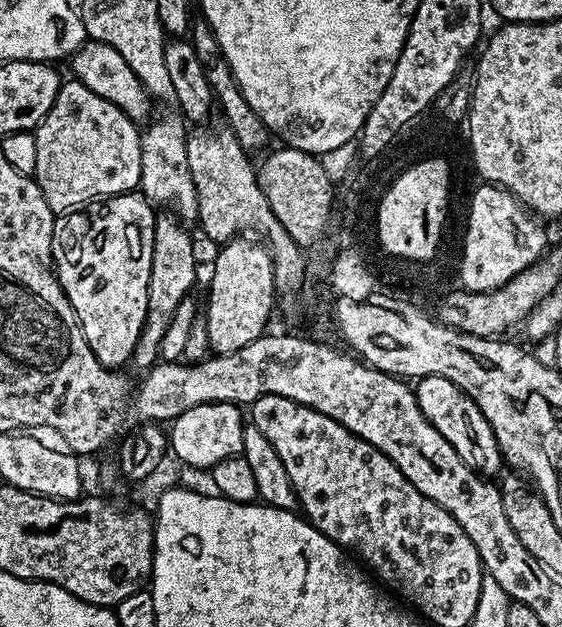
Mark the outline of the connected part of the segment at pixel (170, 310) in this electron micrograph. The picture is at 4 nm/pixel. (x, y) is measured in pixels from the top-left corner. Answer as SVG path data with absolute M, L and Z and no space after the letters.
M176 215L157 216L151 250L151 282L147 282L147 318L143 318L143 330L131 357L132 367L140 370L148 370L158 363L163 334L167 334L167 326L171 326L175 310L179 310L179 302L186 300L197 280L197 252L184 227L188 228Z

